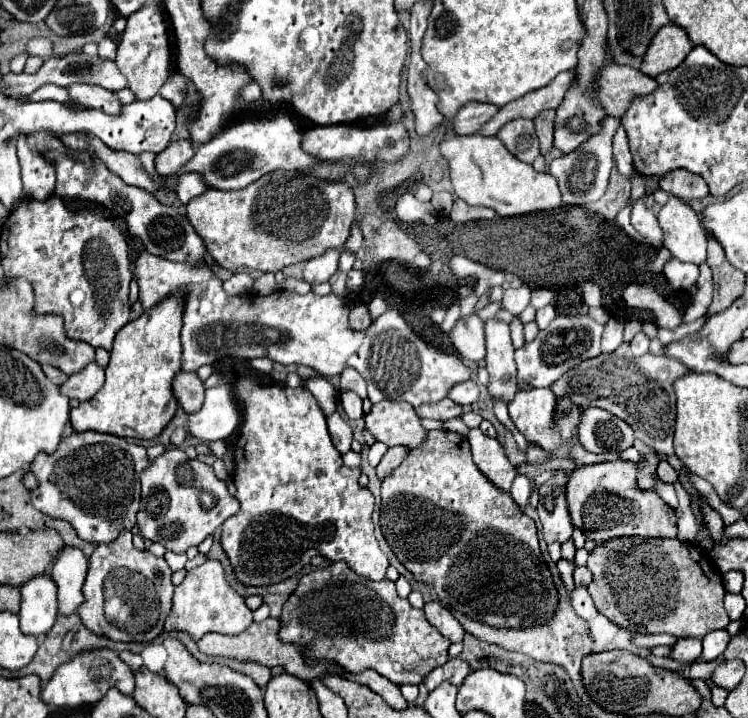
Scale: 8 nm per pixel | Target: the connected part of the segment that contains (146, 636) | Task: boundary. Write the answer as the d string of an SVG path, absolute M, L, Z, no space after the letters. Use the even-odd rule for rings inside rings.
M123 531L117 541L97 545L89 557L89 573L83 585L85 603L79 607L79 617L95 635L111 637L113 641L153 641L161 631L171 611L173 597L173 571L163 557L133 547L131 533ZM103 581L103 583L99 583Z

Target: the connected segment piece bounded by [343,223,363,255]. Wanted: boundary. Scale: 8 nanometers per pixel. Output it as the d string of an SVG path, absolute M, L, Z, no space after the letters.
M353 223L353 227L351 227L351 235L349 235L349 239L347 239L347 243L345 243L343 249L355 255L355 253L361 249L361 241L363 241L363 237L361 237L361 229L359 229L357 223Z

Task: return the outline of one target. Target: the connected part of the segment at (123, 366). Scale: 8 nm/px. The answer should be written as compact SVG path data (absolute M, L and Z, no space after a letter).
M171 295L153 309L143 311L135 321L129 321L115 337L111 361L105 369L103 387L89 401L71 409L71 425L75 431L97 431L115 437L155 439L177 411L177 399L171 383L181 369L181 317L183 299Z

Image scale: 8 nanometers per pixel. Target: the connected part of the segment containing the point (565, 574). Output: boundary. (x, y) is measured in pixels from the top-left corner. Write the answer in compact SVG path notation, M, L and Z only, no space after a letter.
M561 559L561 561L557 563L557 569L559 569L559 575L561 575L561 579L563 579L565 589L567 589L569 593L573 593L573 589L575 589L575 583L573 583L573 569L575 569L575 565L569 563L569 561L565 561L565 559Z

